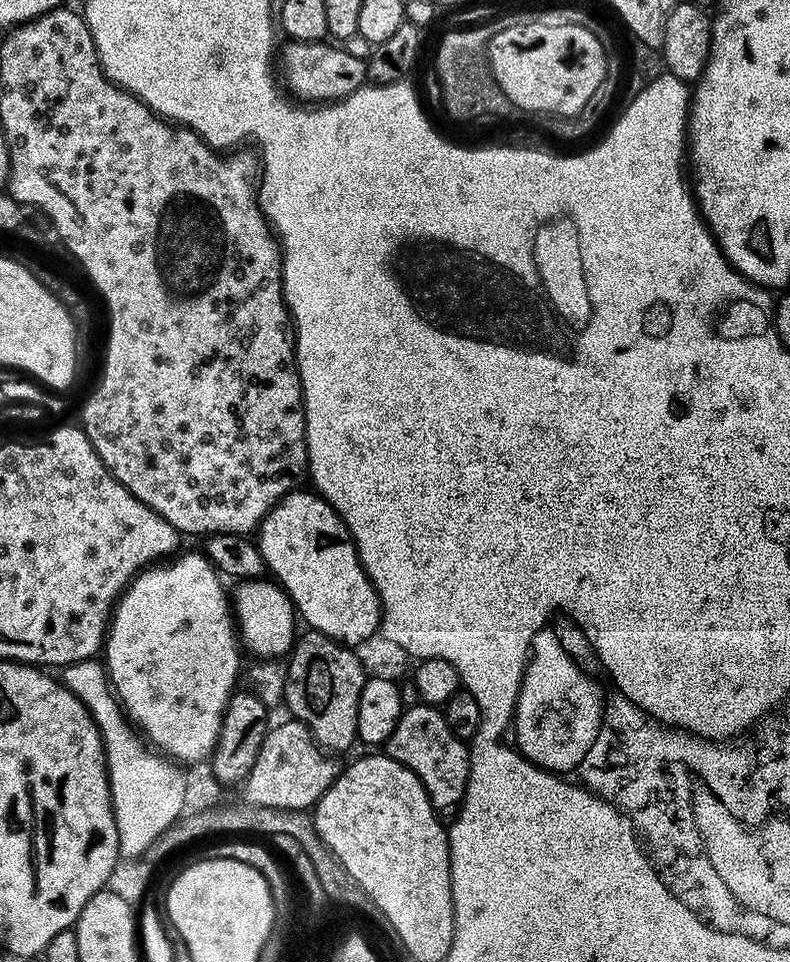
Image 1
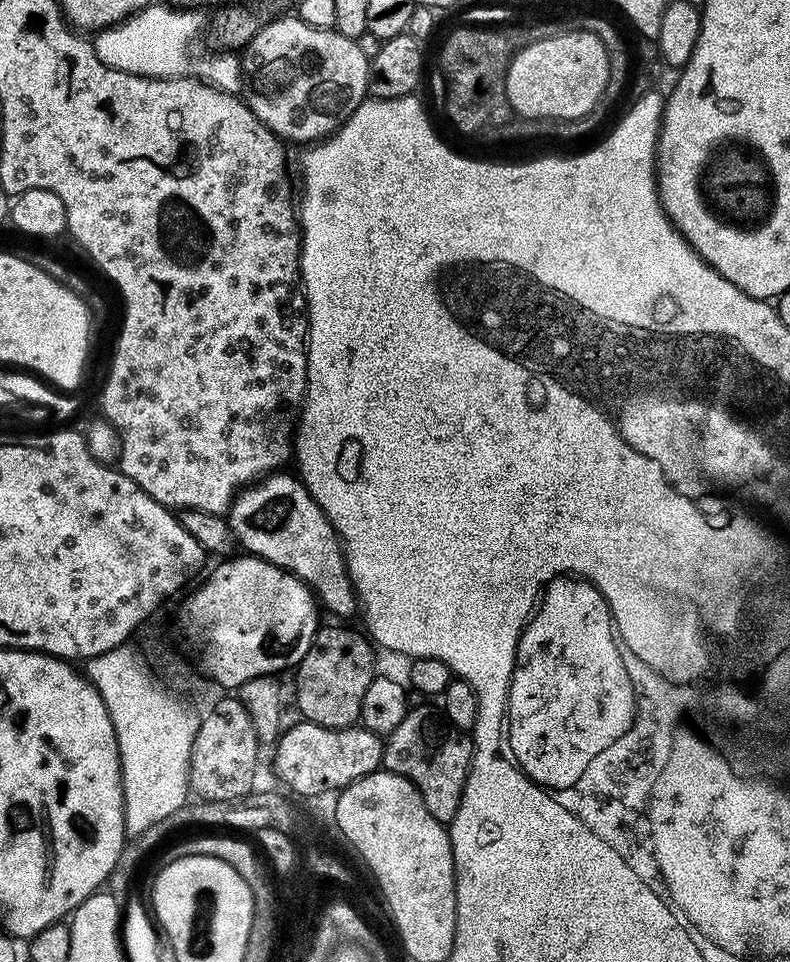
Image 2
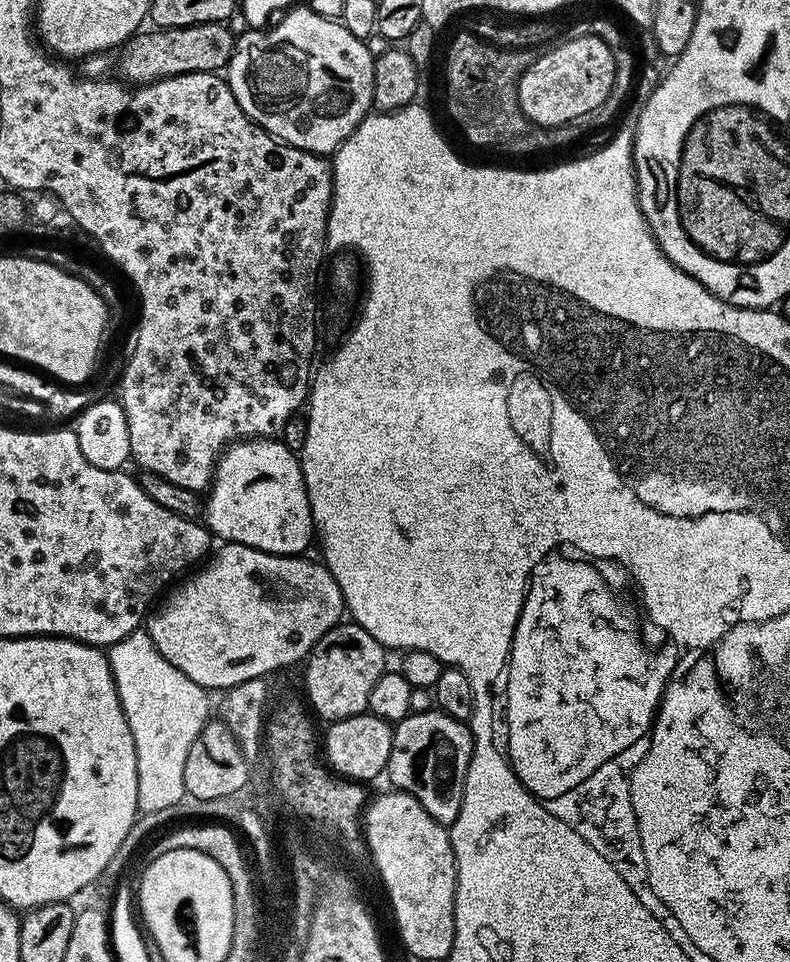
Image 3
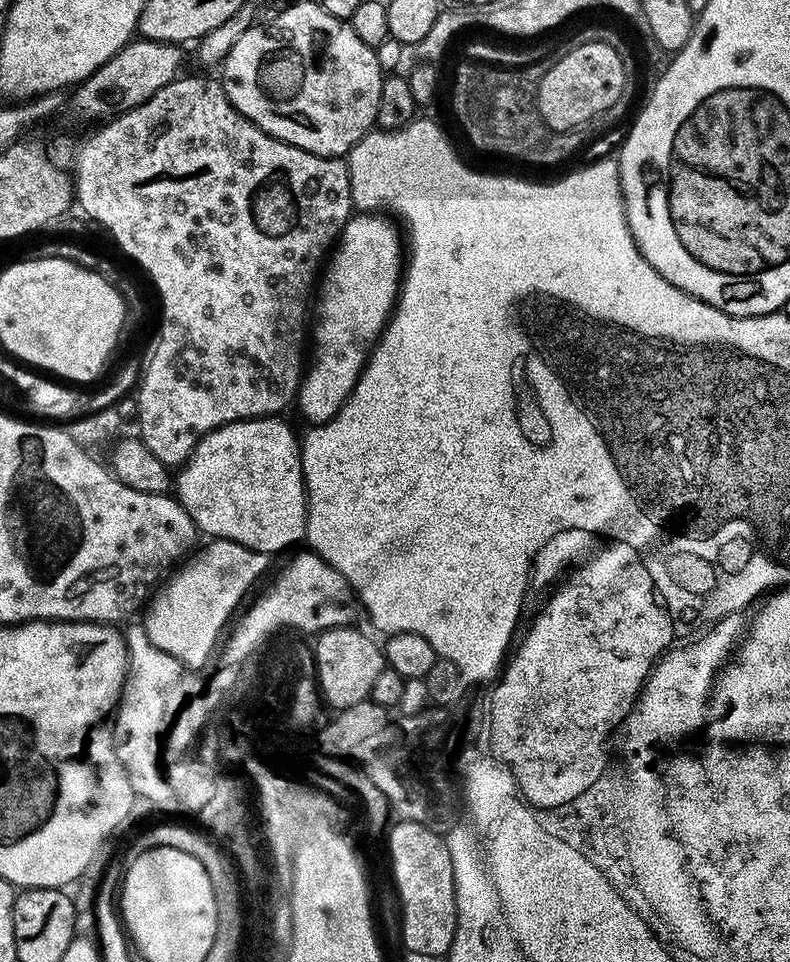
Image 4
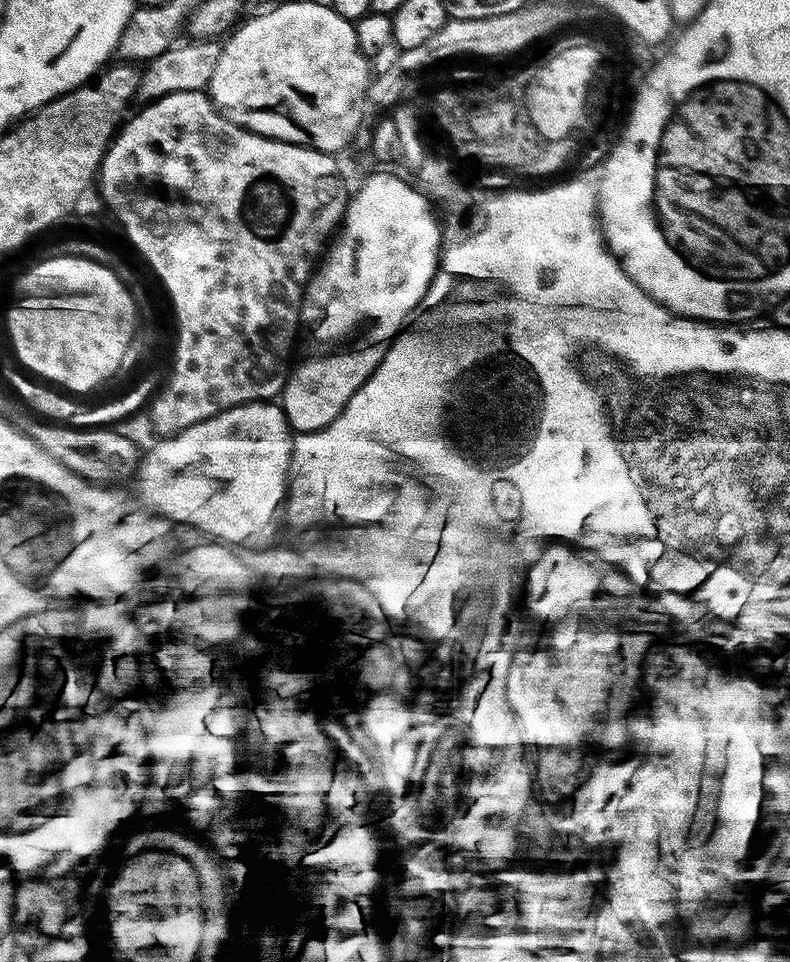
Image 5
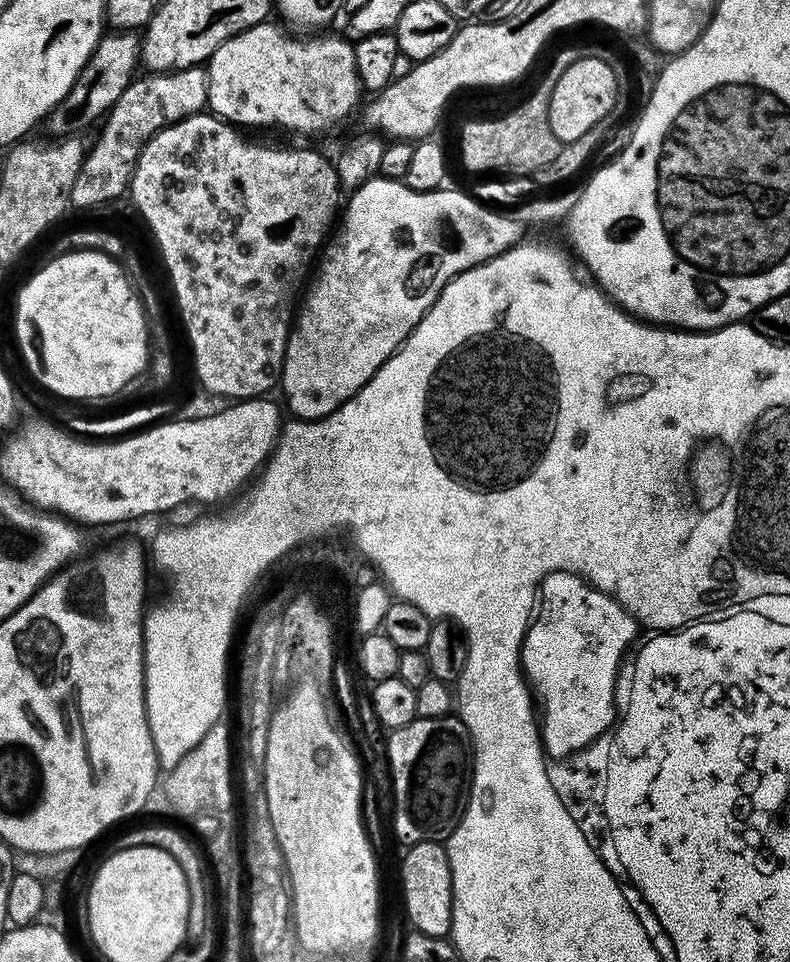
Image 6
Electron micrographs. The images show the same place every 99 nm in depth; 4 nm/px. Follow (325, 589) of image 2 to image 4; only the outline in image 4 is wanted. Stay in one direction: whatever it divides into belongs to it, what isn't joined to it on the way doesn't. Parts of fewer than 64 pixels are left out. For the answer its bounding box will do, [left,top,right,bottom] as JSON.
[174,415,308,554]

